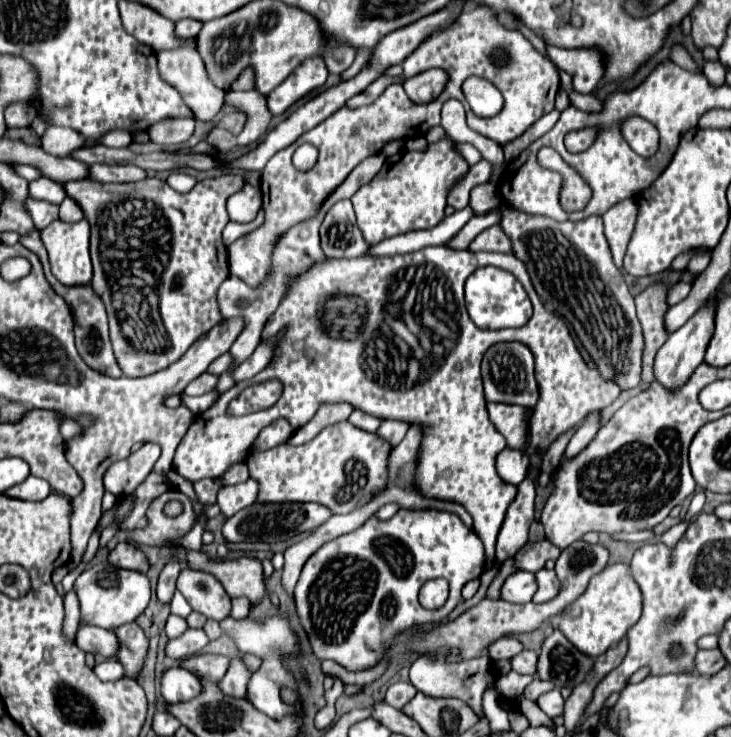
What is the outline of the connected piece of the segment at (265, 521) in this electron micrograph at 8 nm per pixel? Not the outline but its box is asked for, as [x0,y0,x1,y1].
[223,502,331,542]

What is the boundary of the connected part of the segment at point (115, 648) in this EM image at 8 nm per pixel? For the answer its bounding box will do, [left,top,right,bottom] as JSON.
[77,626,119,658]

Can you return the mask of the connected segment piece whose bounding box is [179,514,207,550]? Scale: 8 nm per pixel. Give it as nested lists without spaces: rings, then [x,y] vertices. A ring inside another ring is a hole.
[[[203,514],[203,516],[197,516],[195,528],[191,528],[191,532],[189,532],[187,536],[183,536],[183,538],[179,540],[179,544],[181,544],[183,548],[187,548],[187,550],[199,550],[199,548],[203,546],[201,534],[203,534],[203,530],[205,530],[205,522],[207,522],[205,514]]]

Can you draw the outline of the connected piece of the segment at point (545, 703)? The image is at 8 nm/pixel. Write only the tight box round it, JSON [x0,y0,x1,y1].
[537,688,563,718]

